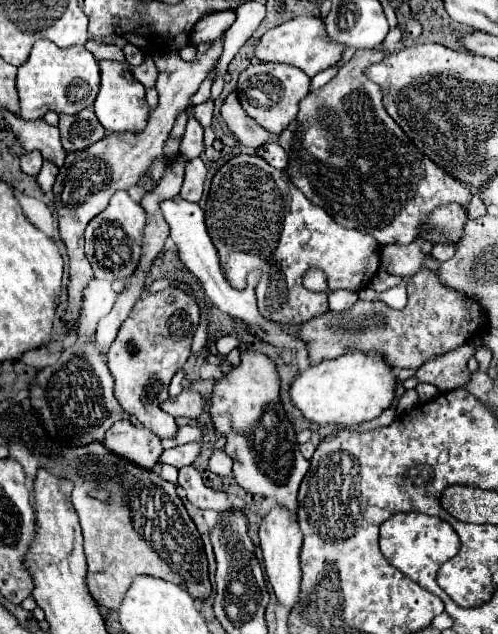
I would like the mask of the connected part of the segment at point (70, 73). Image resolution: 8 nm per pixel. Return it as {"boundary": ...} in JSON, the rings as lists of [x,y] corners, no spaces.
{"boundary":[[[38,40],[26,64],[18,68],[16,86],[20,96],[20,116],[24,120],[42,118],[48,110],[54,110],[56,114],[78,114],[96,100],[100,86],[98,62],[82,44],[58,48],[48,40]]]}

